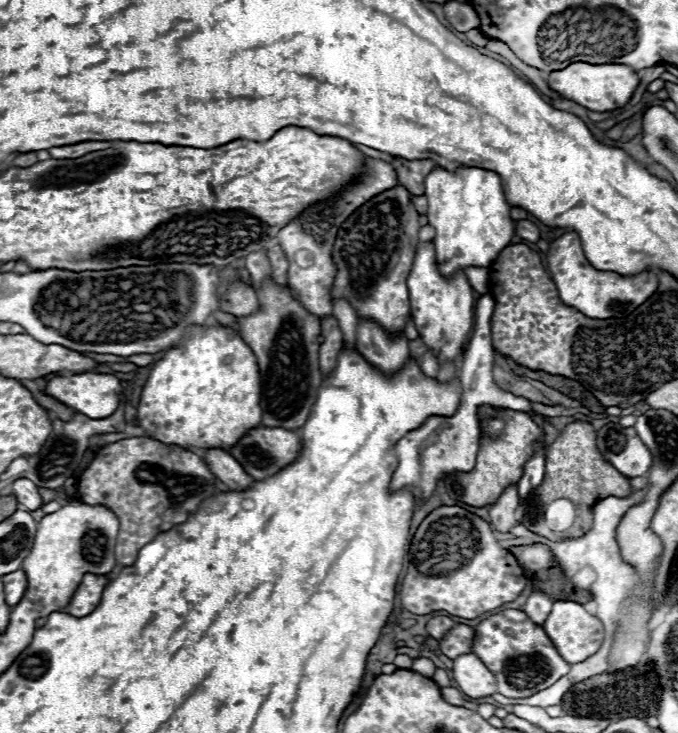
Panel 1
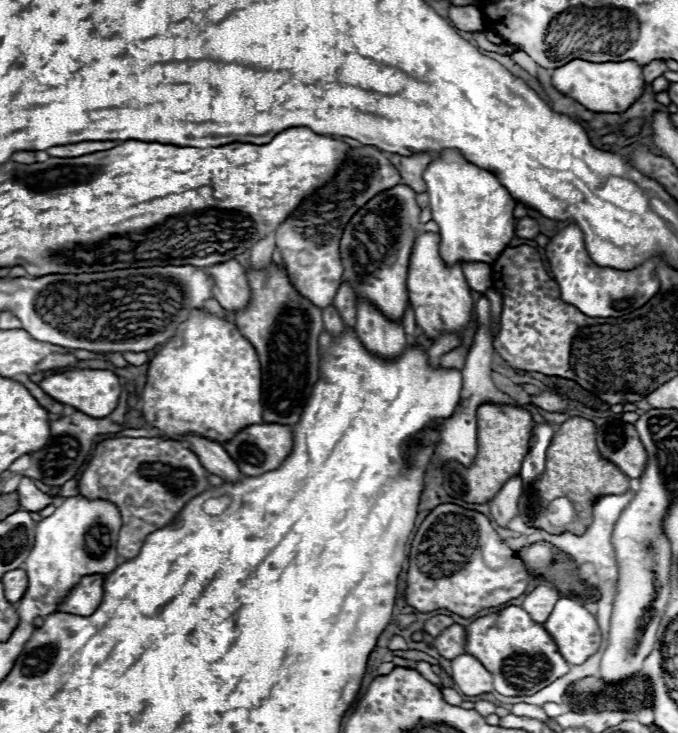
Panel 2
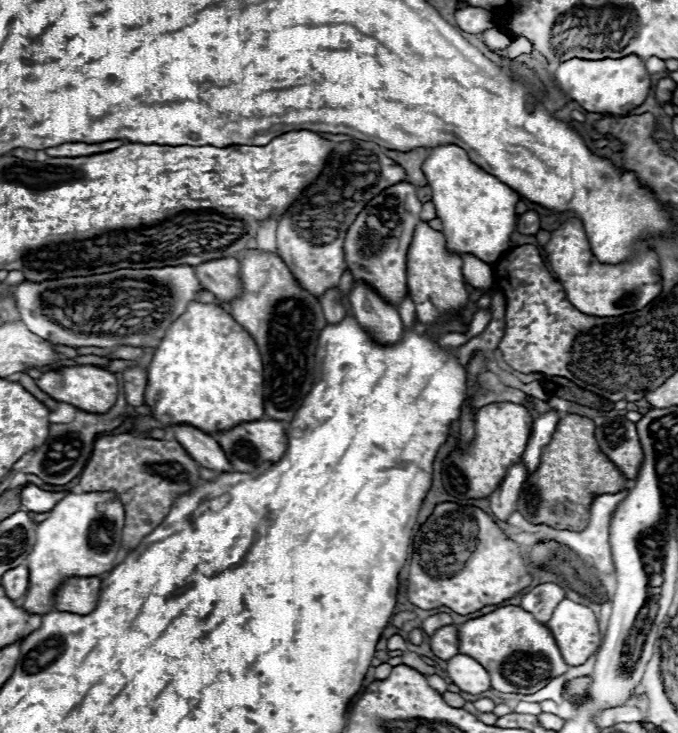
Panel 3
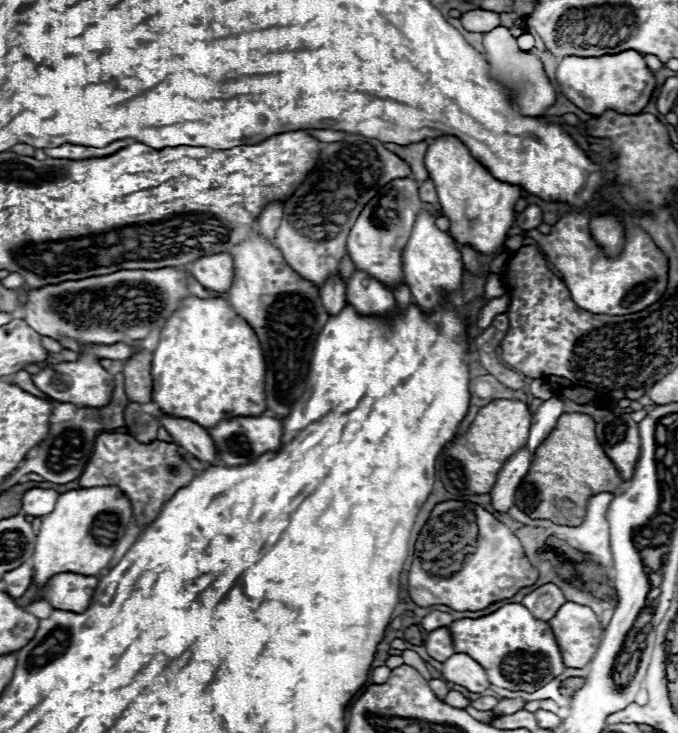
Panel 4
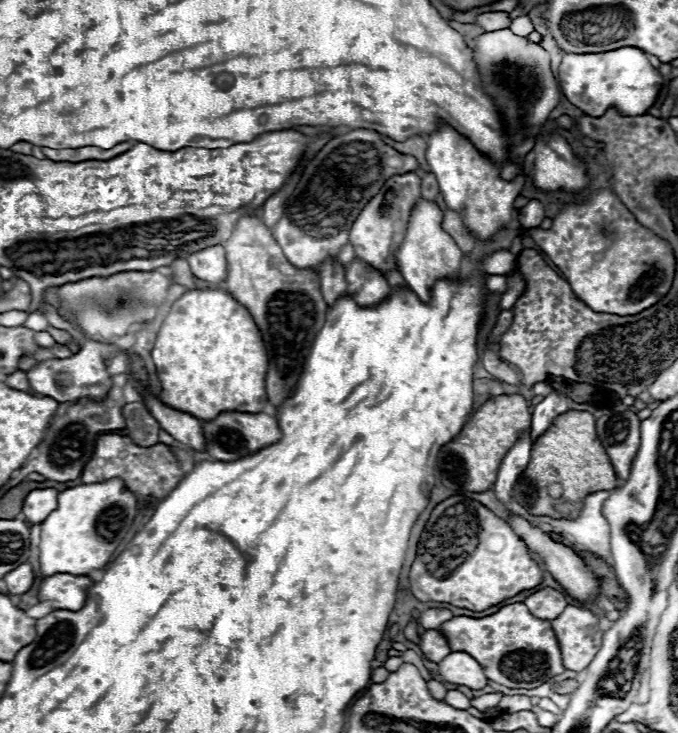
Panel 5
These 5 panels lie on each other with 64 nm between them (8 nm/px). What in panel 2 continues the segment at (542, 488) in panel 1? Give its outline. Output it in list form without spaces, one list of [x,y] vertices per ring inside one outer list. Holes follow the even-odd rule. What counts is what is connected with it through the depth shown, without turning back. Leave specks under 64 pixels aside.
[[[570,418],[566,420],[554,440],[548,446],[546,452],[546,468],[544,474],[538,482],[534,482],[526,494],[522,494],[520,498],[520,516],[526,520],[528,526],[546,530],[548,534],[562,534],[562,532],[572,532],[572,534],[582,534],[588,526],[586,526],[586,518],[592,514],[592,504],[600,498],[600,496],[608,496],[608,494],[626,494],[628,488],[628,476],[624,476],[612,462],[608,462],[606,458],[602,458],[602,454],[596,448],[596,428],[594,422],[584,420],[584,418]],[[608,476],[608,478],[604,478]],[[556,498],[568,498],[570,502],[574,502],[576,508],[576,520],[574,524],[568,524],[566,528],[554,528],[550,526],[550,522],[546,520],[546,504],[550,504]],[[528,504],[538,504],[538,506],[528,506]]]

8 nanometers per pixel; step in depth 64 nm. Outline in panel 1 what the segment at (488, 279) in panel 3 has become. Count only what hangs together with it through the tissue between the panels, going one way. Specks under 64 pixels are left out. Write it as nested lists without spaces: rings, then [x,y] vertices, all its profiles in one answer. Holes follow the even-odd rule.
[[[466,268],[464,274],[476,292],[480,294],[488,292],[488,270],[486,268]]]

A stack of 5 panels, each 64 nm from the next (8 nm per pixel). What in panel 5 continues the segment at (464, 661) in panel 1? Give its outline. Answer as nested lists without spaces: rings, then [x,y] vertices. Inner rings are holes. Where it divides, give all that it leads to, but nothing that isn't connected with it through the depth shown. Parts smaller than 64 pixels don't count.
[[[450,652],[442,662],[438,662],[438,674],[446,682],[468,686],[470,690],[482,690],[488,686],[482,666],[466,652]]]

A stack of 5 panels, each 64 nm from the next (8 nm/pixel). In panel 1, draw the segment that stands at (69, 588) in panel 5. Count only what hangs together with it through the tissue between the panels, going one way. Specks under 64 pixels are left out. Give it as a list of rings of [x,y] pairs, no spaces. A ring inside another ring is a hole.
[[[86,574],[82,584],[76,588],[72,600],[70,600],[70,606],[64,610],[72,616],[86,616],[90,614],[102,600],[102,592],[104,592],[104,586],[108,586],[110,578],[106,574]]]

